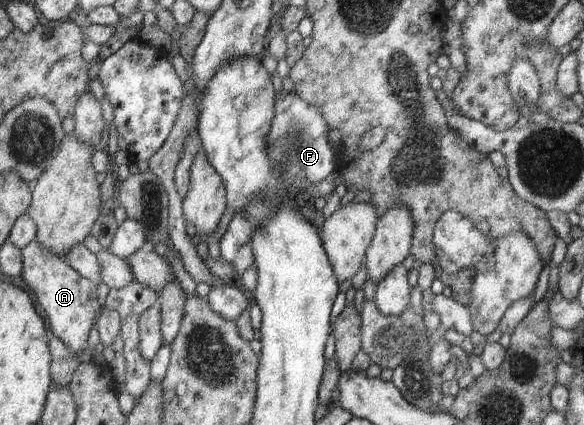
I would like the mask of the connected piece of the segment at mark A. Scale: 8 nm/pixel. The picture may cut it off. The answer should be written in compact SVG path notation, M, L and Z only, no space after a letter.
M36 240L21 248L21 255L21 277L46 312L51 328L49 334L56 335L72 352L88 349L88 332L92 330L102 308L98 303L97 286L74 270L62 256L44 248Z

